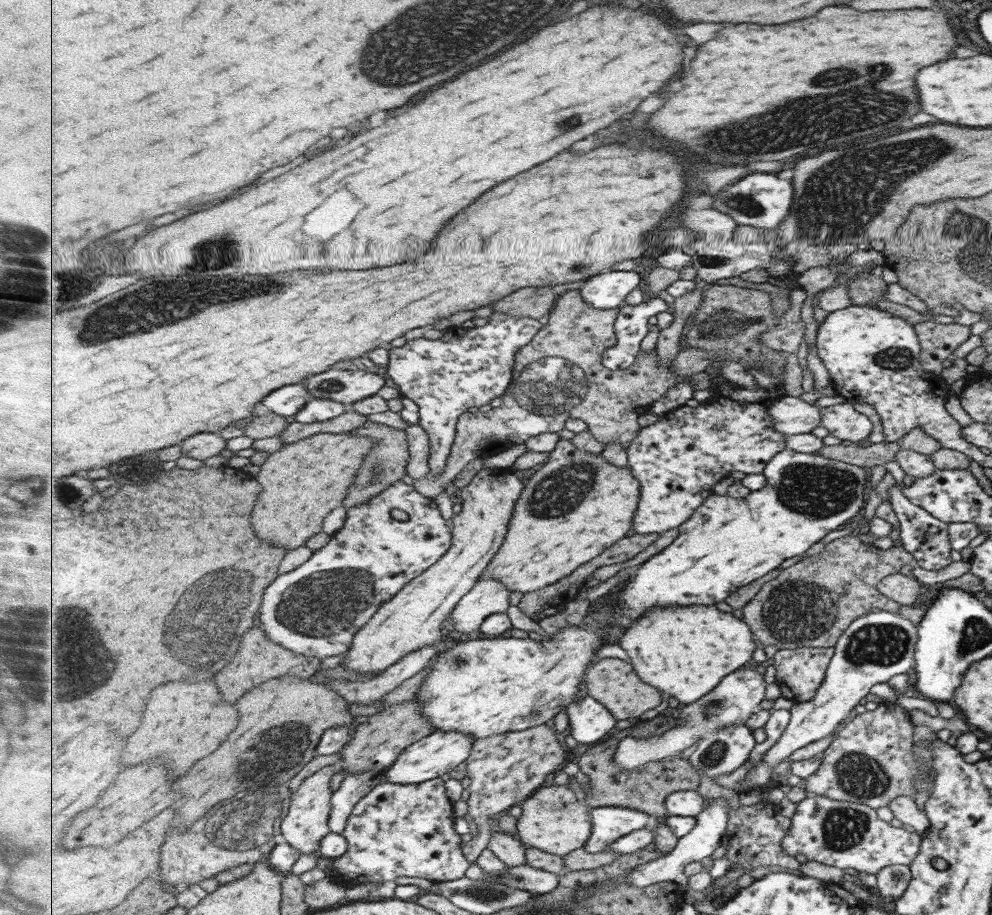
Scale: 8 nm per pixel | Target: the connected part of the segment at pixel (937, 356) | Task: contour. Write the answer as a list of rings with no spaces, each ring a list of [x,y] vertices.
[[[931,320],[914,324],[913,329],[920,345],[918,362],[921,369],[938,376],[944,370],[942,362],[970,335],[970,327]]]

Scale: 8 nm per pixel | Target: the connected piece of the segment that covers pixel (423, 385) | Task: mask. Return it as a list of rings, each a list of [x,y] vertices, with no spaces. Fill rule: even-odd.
[[[493,312],[488,319],[482,327],[465,329],[451,326],[438,340],[422,337],[406,342],[403,347],[390,349],[387,374],[398,385],[401,396],[411,398],[420,407],[418,424],[429,434],[431,454],[428,464],[430,471],[436,476],[445,473],[447,469],[461,415],[473,407],[478,409],[489,405],[495,398],[503,398],[508,393],[508,389],[515,383],[517,353],[522,352],[544,329],[538,319],[531,317],[514,317],[507,313]]]

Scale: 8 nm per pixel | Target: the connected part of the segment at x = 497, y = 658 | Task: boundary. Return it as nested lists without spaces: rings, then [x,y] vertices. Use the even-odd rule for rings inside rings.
[[[634,570],[617,589],[611,588],[602,598],[589,605],[588,614],[582,624],[570,625],[563,623],[556,634],[547,640],[530,640],[514,637],[470,637],[462,639],[450,649],[442,649],[436,660],[431,664],[433,669],[427,680],[417,691],[416,698],[424,707],[425,716],[433,722],[436,730],[445,732],[463,732],[476,740],[489,738],[495,734],[519,732],[541,726],[547,720],[555,718],[564,706],[575,702],[575,694],[579,692],[579,684],[584,681],[583,674],[588,672],[595,652],[605,644],[613,644],[619,640],[619,632],[624,632],[613,622],[616,616],[617,597],[633,579]]]

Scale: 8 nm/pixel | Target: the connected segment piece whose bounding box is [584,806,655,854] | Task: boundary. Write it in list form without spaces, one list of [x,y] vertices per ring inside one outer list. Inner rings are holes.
[[[599,806],[593,810],[592,818],[592,838],[584,847],[588,854],[610,851],[617,840],[636,833],[655,821],[653,816],[625,806]]]

